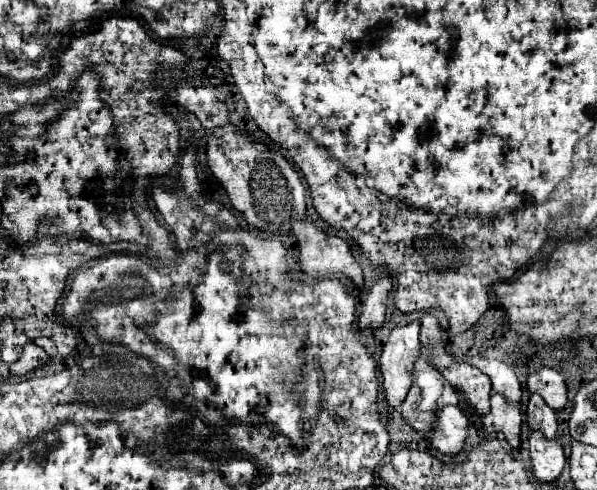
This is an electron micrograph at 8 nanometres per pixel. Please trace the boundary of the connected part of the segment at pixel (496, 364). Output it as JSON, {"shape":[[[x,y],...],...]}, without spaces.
{"shape":[[[471,356],[469,362],[491,378],[491,384],[493,384],[491,394],[503,394],[511,402],[517,402],[521,398],[521,386],[511,366],[499,360],[481,358],[481,356]]]}

